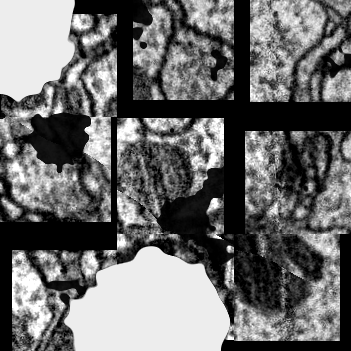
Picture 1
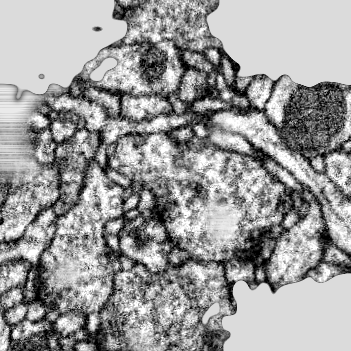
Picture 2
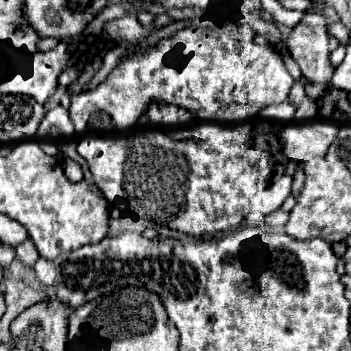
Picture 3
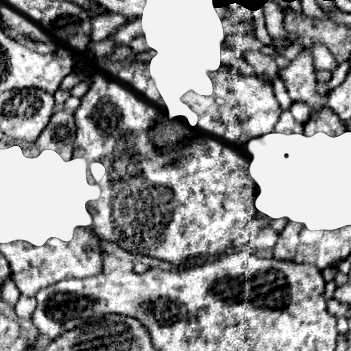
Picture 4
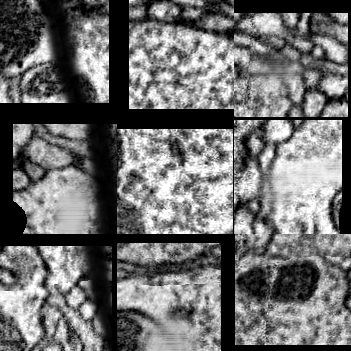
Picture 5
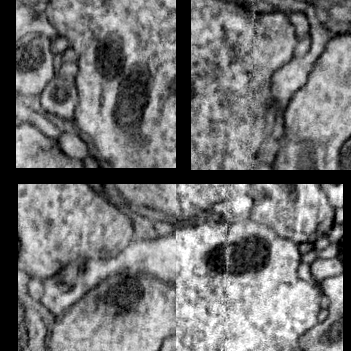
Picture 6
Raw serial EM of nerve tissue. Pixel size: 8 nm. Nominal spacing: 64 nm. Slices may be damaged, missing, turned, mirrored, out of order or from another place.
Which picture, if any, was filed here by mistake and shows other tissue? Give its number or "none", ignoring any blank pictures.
2

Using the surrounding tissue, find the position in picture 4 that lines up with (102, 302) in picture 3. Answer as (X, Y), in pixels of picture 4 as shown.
(84, 330)

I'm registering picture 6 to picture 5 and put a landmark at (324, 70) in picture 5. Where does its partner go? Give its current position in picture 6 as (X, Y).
(327, 6)

